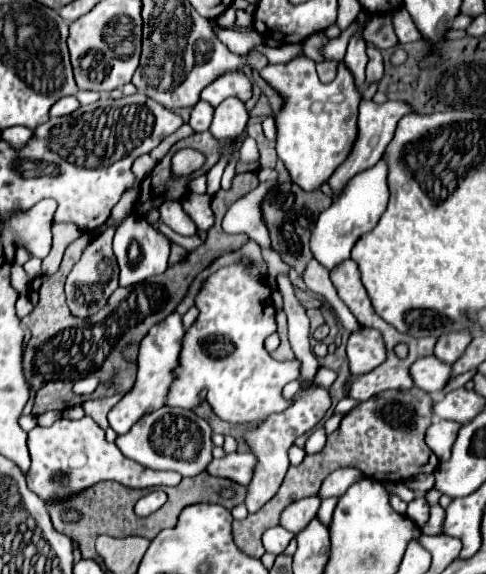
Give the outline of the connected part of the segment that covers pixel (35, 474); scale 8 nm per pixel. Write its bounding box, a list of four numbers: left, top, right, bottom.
[27,415,181,505]

